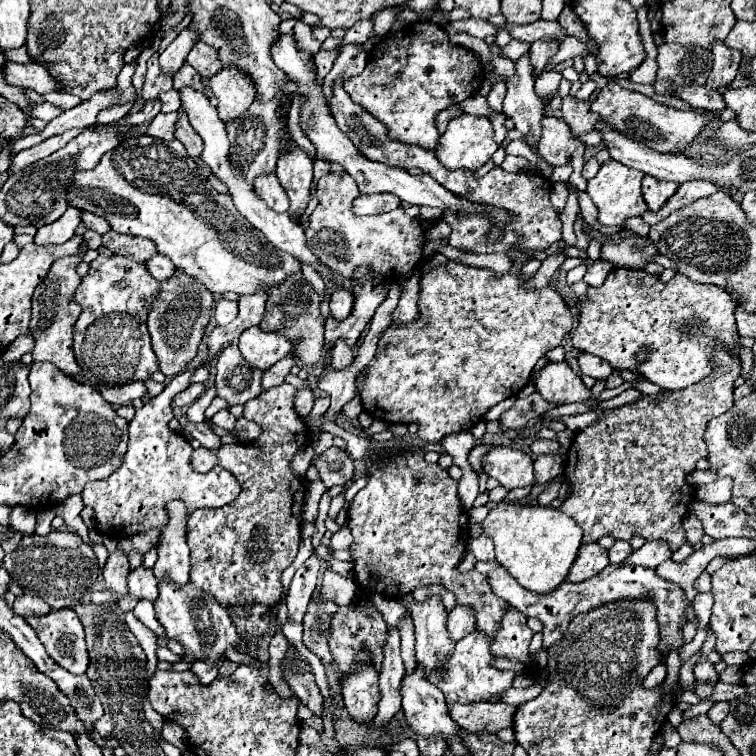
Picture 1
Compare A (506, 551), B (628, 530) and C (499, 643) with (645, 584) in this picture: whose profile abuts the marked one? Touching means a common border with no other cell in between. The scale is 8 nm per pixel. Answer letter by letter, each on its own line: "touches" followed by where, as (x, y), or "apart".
A: touches (526, 587)
B: apart
C: touches (519, 611)

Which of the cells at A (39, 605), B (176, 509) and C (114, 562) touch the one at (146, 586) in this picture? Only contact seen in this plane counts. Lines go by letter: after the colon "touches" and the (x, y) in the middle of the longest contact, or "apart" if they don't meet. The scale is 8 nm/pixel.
A: apart
B: touches (155, 575)
C: touches (126, 581)

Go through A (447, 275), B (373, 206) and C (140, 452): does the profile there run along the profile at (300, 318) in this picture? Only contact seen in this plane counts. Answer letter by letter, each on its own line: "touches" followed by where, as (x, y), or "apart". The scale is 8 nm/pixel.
A: apart
B: apart
C: apart

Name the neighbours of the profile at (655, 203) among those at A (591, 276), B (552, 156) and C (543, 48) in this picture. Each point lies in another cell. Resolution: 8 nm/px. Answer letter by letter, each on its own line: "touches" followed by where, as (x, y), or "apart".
A: apart
B: apart
C: apart

